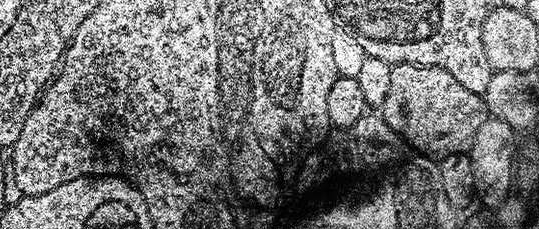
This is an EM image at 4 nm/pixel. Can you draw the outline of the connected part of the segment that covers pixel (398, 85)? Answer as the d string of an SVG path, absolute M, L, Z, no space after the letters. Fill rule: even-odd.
M418 64L393 65L390 93L379 112L385 115L382 116L384 124L400 139L402 136L417 147L414 149L418 153L433 158L465 152L487 118L482 93L467 90L467 86L455 82L447 70Z

